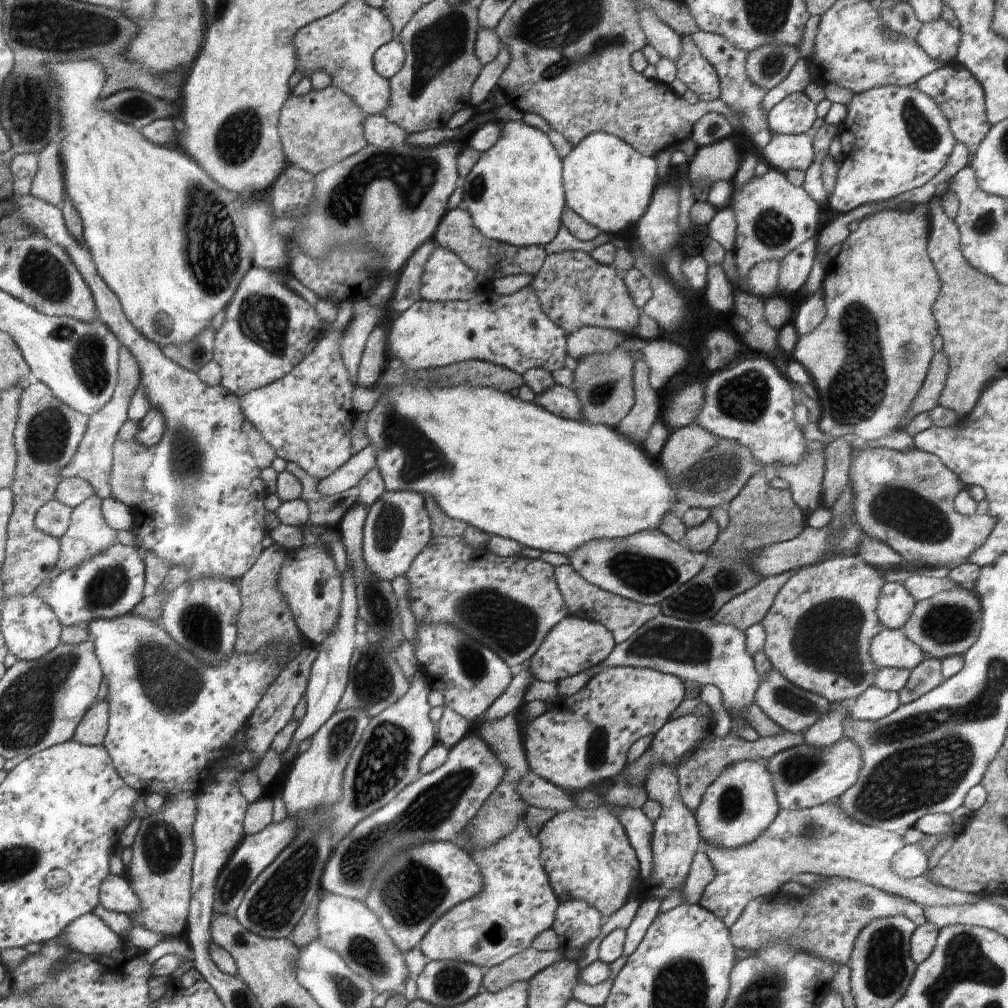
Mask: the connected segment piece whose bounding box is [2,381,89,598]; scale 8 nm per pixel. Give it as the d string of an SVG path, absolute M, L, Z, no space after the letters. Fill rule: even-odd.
M30 381L22 390L20 399L20 415L17 418L17 427L14 432L14 441L17 450L16 479L10 487L14 494L14 511L9 520L9 540L6 544L5 564L2 567L2 581L5 582L5 598L14 596L28 596L46 580L50 570L60 562L61 548L57 538L48 536L40 530L36 530L34 520L40 506L56 499L58 484L63 480L62 468L66 468L72 462L77 449L88 430L89 417L76 409L70 408L62 400L58 400L53 390L48 385Z

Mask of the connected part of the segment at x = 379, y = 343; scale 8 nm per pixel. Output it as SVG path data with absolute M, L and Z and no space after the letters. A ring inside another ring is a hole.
M380 326L375 327L370 336L366 338L366 346L362 353L362 360L358 366L358 386L365 389L373 389L379 382L383 368L385 367L385 351L388 342L386 330Z

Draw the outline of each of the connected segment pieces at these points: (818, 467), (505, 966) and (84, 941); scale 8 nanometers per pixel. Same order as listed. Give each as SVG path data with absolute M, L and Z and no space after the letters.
M817 444L814 450L808 450L798 464L774 464L777 478L788 482L793 500L811 515L822 506L821 494L824 491L825 460L820 456L823 449Z
M533 947L526 948L518 955L504 960L498 966L484 969L482 989L487 992L500 992L506 986L520 980L532 980L540 970L552 966L554 962L565 959L563 949L538 951Z
M93 913L80 915L58 936L58 940L66 944L70 951L106 958L110 958L112 952L123 942Z

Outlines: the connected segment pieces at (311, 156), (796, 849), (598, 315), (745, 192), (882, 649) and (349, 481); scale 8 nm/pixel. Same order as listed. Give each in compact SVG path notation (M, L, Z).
M336 86L310 90L304 96L290 96L280 118L280 136L288 162L316 176L334 164L357 155L369 142L365 136L368 115L350 94Z
M836 800L811 808L780 808L768 830L746 846L720 848L701 838L700 848L714 868L714 880L706 886L698 905L732 927L756 898L778 894L780 886L802 874L858 880L918 905L974 904L982 900L982 894L974 896L950 890L926 880L923 875L914 879L902 878L894 872L893 856L904 846L902 833L856 822L840 810Z
M583 251L559 252L546 256L542 267L534 276L530 284L534 292L537 292L541 308L548 317L554 321L566 334L574 334L582 327L599 327L609 330L620 330L627 335L634 335L634 328L638 328L637 306L634 306L632 294L629 293L628 286L625 285L624 277L613 266L599 264Z
M773 167L764 176L753 176L750 182L738 190L734 186L730 208L737 223L733 252L742 290L746 290L744 282L754 264L766 260L780 262L794 248L801 247L818 234L818 204L802 186L794 185L780 170Z
M885 627L870 642L870 656L878 667L906 668L910 672L926 659L902 630Z
M362 442L362 446L353 459L343 468L338 468L333 475L318 482L318 492L324 496L336 495L356 487L360 480L368 473L368 470L376 467L374 458L374 446Z

